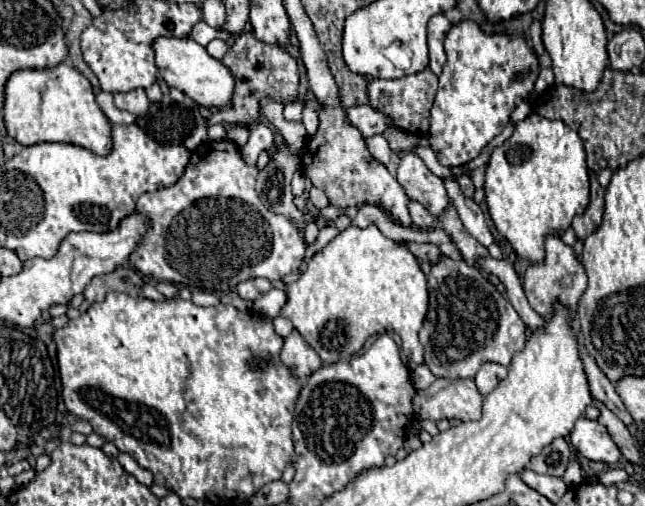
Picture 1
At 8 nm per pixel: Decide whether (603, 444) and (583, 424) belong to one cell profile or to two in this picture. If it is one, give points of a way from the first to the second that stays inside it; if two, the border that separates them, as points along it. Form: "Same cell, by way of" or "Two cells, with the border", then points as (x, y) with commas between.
Same cell, by way of (592, 436)

